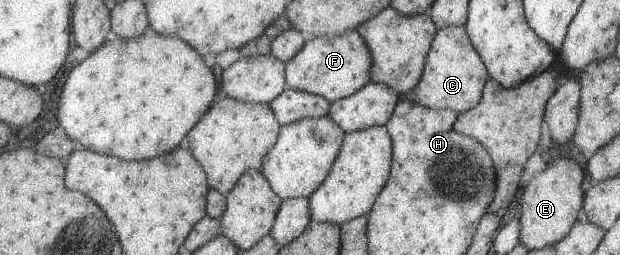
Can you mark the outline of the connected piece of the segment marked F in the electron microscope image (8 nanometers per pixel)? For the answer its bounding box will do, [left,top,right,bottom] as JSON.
[286,29,372,103]

